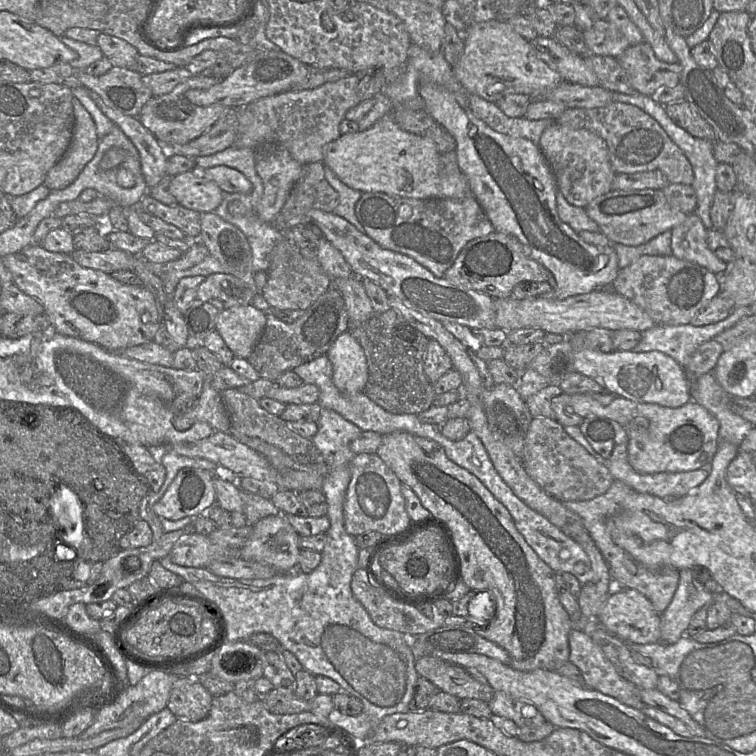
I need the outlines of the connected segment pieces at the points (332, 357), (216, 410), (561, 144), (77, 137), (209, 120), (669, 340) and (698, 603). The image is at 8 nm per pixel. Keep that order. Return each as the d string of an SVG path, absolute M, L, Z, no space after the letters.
M349 332L340 334L326 355L333 367L333 383L345 395L364 391L368 366L363 348Z
M205 377L202 392L187 408L183 406L173 420L178 431L186 431L196 422L208 423L214 431L228 432L230 419L222 403L221 393L213 388L210 377Z
M555 121L541 135L539 148L553 171L558 189L570 204L586 207L598 196L612 190L616 172L606 142L599 135L586 129L565 127Z
M73 97L74 129L64 156L48 171L43 185L50 191L72 184L98 149L96 125L79 100Z
M194 75L178 84L170 93L153 96L142 108L138 119L162 144L185 144L205 133L223 115L224 105L196 106L185 96L190 89L207 89L224 78L208 78Z
M750 306L735 308L723 321L706 326L655 325L641 332L640 342L633 352L660 351L677 361L685 368L693 352L703 343L732 328L740 320L751 316Z
M689 568L679 570L678 587L670 605L660 614L660 642L673 644L686 633L692 616L704 605L724 602L732 613L753 616L729 594L708 591Z

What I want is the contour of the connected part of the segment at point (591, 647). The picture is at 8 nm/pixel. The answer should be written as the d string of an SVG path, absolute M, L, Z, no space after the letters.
M574 627L569 634L569 662L579 668L585 686L612 696L640 711L646 706L639 695L640 689L623 678L601 647L585 632Z

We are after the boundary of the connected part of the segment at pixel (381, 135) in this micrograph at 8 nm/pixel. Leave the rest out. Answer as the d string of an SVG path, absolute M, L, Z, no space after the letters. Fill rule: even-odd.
M390 111L367 130L344 134L328 143L324 147L323 164L344 184L361 192L383 192L414 199L461 199L472 194L463 173L443 175L440 157L431 138L400 129Z

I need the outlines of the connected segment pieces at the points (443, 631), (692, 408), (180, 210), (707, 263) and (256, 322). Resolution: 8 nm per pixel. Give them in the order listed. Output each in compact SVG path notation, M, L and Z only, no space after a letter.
M442 625L415 637L429 655L432 652L477 653L495 658L506 665L510 663L505 649L478 635L469 627Z
M576 393L570 395L573 412L582 418L598 416L617 421L628 435L628 457L630 465L637 472L652 474L659 472L684 472L709 466L718 450L718 420L703 406L690 401L679 408L669 408L653 403L640 403L616 395L612 402L604 406L593 393Z
M145 195L141 199L138 208L176 226L186 235L189 241L199 239L202 213L180 205L165 205L150 195Z
M695 214L674 227L671 236L672 255L678 259L698 264L717 276L724 273L727 263L720 260L708 247L708 230Z
M252 304L221 310L215 330L221 335L234 357L247 359L266 325L265 312Z

